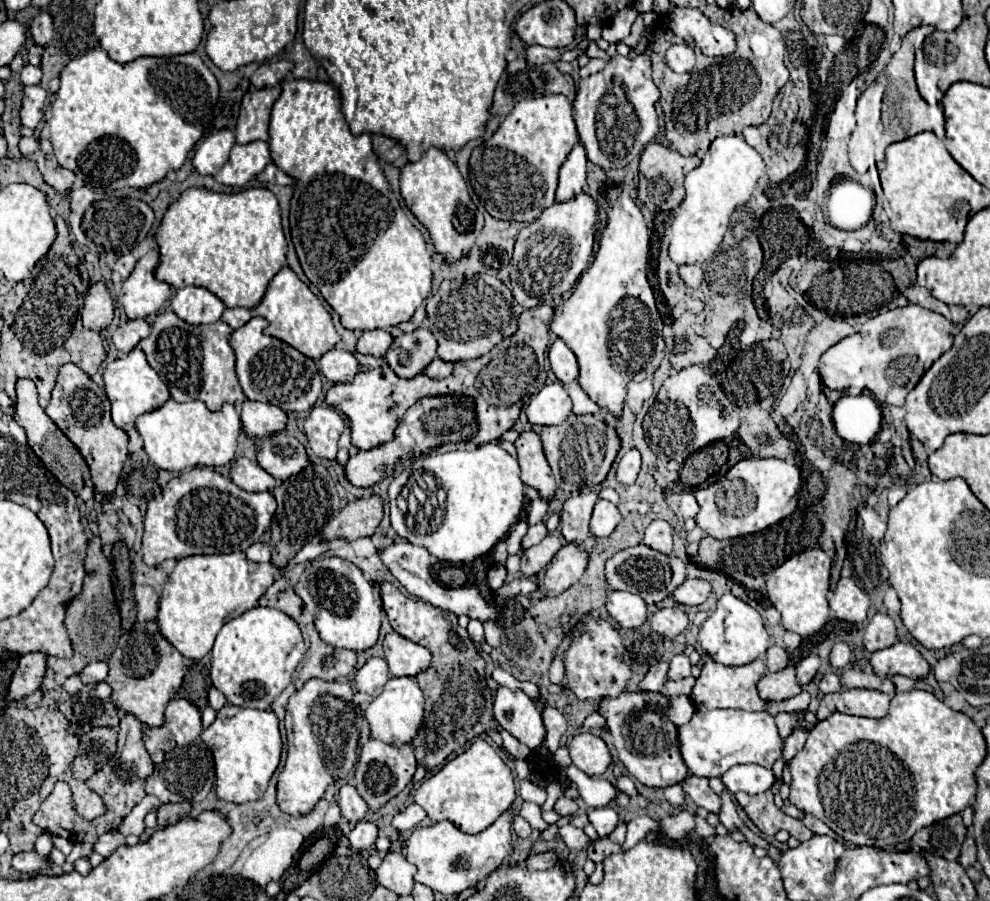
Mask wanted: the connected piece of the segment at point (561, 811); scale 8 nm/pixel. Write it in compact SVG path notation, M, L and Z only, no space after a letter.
M561 796L561 798L555 802L553 810L555 810L561 818L571 818L571 816L575 816L575 814L577 814L579 806L577 806L577 802L575 802L575 800L569 800L569 798Z

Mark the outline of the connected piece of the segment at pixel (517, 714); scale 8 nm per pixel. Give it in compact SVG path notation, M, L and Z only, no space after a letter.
M501 686L495 696L495 720L531 750L537 750L545 740L547 730L541 712L523 692L511 692Z

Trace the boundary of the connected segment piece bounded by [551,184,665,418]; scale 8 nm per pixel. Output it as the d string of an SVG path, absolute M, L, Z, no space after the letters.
M609 186L605 198L609 202L607 226L601 234L595 260L581 274L571 298L565 300L563 314L555 314L551 320L551 330L577 356L577 382L587 396L613 418L621 418L627 384L637 376L647 378L659 368L665 342L661 336L663 320L647 279L650 229L645 226L645 218L637 204L629 198L629 186Z

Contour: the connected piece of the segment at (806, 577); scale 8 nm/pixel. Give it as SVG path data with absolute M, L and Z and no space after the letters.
M805 550L801 554L791 556L783 566L779 566L775 572L770 572L766 582L766 596L771 604L781 612L783 620L781 624L797 632L799 636L811 636L817 634L827 618L829 618L829 606L827 606L827 592L829 592L829 570L832 559L821 550Z

